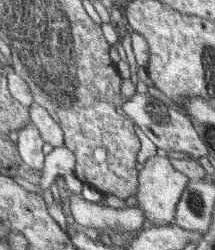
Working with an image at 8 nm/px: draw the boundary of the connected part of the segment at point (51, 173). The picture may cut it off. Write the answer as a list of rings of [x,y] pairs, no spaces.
[[[66,144],[53,148],[50,153],[46,154],[46,165],[44,165],[40,185],[36,185],[37,188],[48,190],[58,177],[64,177],[70,173],[77,175],[78,165],[78,155]]]

